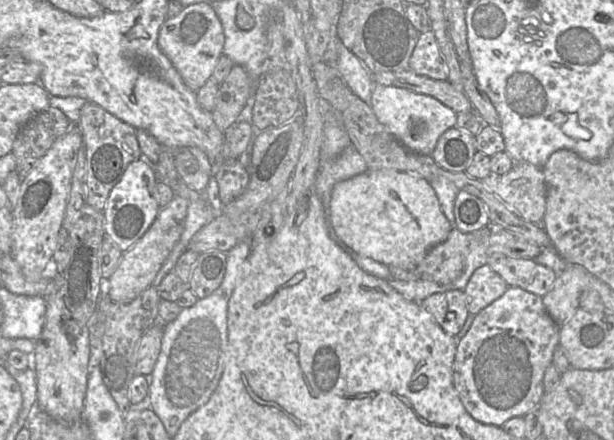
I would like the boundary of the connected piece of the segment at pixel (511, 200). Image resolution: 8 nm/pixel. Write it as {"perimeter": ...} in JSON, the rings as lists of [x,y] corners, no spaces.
{"perimeter":[[[515,162],[507,173],[490,173],[481,182],[523,220],[542,223],[547,198],[542,167],[528,162]]]}

